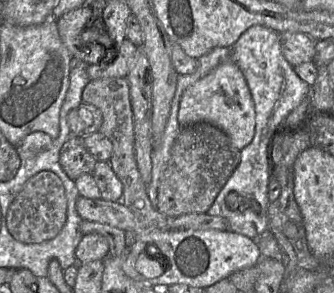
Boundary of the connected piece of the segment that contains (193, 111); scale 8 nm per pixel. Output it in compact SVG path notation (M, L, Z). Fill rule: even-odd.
M227 61L187 87L180 99L178 121L181 127L200 122L213 124L229 137L239 151L249 145L255 135L255 105L239 67L233 61Z

